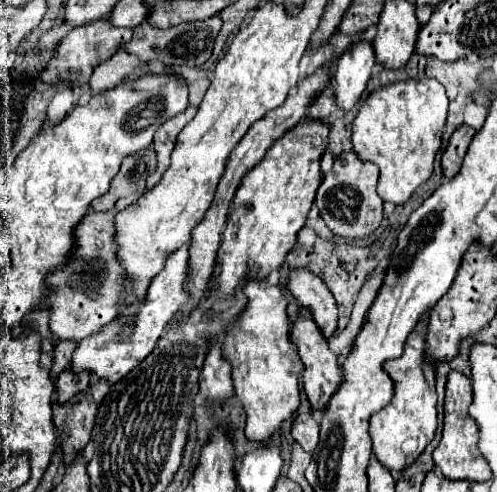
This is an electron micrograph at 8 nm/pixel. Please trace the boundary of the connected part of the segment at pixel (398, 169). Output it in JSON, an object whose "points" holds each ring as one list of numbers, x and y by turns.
{"points":[[406,79,380,87,362,103,352,121,354,151,380,167,378,195,394,205,406,203,414,189,432,175,434,157,440,149,440,129,446,123,448,97,436,79]]}

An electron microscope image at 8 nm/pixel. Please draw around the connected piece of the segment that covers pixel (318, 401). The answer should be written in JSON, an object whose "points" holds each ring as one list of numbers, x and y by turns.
{"points":[[300,309,300,313,302,313,302,317,298,317,298,321,294,323,292,339,294,339,294,345,298,347,298,355,300,355,302,363,304,363,302,389,306,393,308,401,310,401,310,409,312,411,318,411,318,413,324,413,326,411,326,405,330,403,330,397,336,393,336,389,344,381,344,369,338,363,338,357,334,355,334,351,330,351,326,339,318,331,316,323,308,317,308,311,306,309]]}

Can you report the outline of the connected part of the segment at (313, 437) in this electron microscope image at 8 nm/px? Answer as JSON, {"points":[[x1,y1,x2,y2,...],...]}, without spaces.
{"points":[[298,415,292,423,292,437,306,449,306,451,314,451,314,447,318,445,318,431,320,425,316,421,314,415]]}

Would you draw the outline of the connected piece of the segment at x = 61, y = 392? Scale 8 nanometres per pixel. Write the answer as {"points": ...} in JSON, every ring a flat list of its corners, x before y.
{"points":[[66,369,64,373,60,373,60,377,56,381,56,401,66,403,74,395,86,391,88,385,90,385,90,377,86,371,84,373,72,373,70,369]]}

